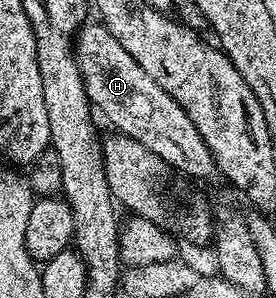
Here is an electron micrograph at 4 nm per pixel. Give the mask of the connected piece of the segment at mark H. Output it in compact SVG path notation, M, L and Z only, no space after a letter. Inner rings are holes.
M84 24L74 38L75 58L87 97L98 112L99 109L103 112L104 119L112 125L110 128L141 143L141 147L169 163L172 170L181 169L199 181L220 180L219 168L215 166L205 139L201 139L197 127L193 127L193 119L189 119L186 111L164 89L157 87L149 75L145 75L137 59L113 39L103 24L91 24Z

